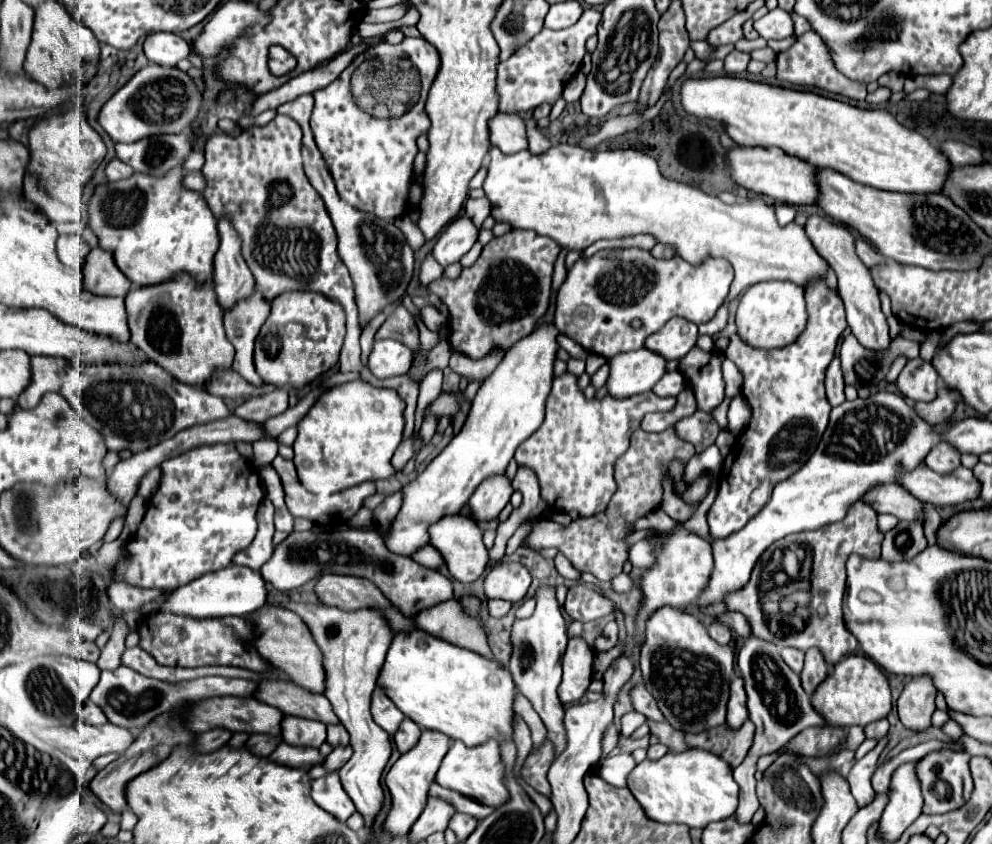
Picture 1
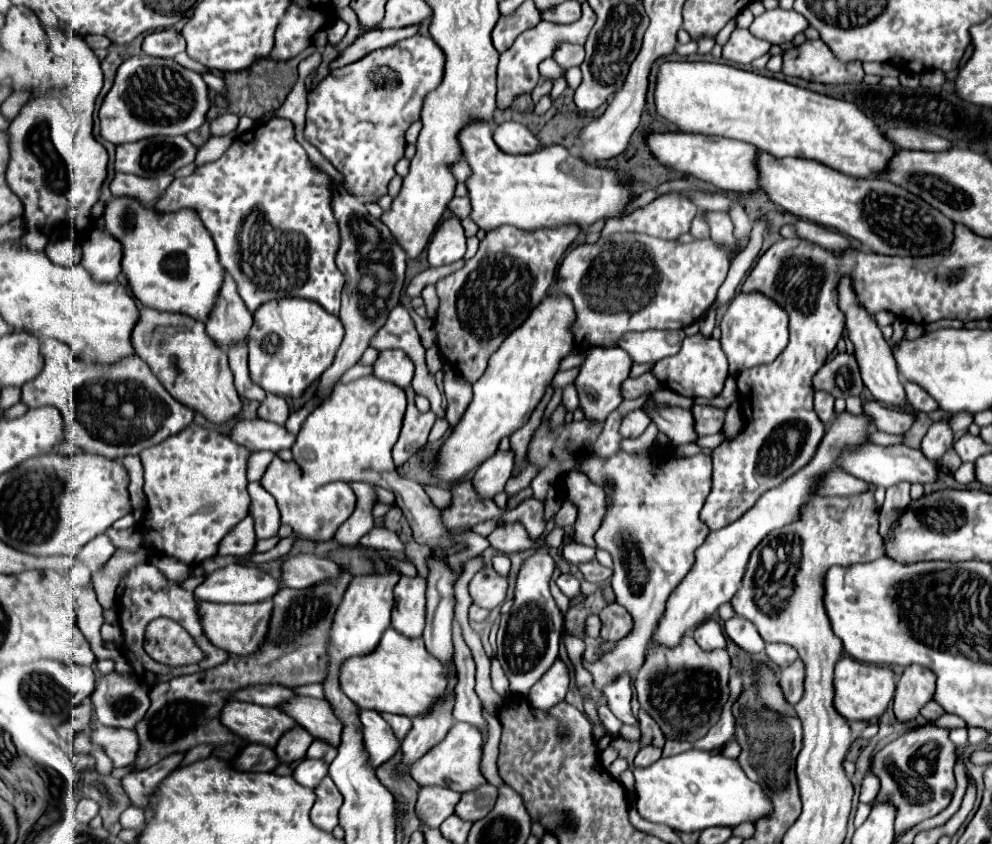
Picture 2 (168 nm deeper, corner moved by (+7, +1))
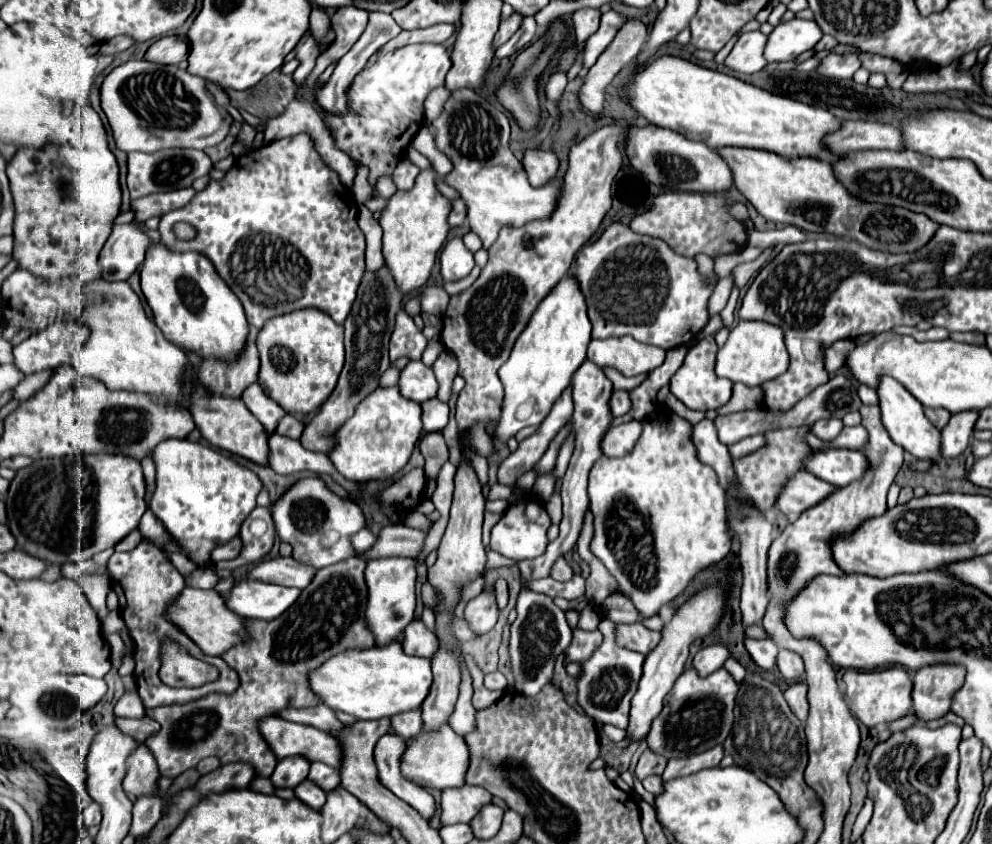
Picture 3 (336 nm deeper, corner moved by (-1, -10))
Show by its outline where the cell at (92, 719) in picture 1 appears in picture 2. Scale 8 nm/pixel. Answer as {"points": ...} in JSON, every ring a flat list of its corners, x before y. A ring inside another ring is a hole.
{"points":[[84,700,70,712,70,724,76,732,88,732,90,730,90,720,92,720,92,704]]}

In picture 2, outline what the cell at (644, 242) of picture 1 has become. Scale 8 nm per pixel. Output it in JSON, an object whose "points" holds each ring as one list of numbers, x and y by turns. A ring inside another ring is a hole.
{"points":[[664,194,652,204,634,210,626,220,608,220,600,238,616,232,638,232,662,240,676,240,682,232,690,230,690,222,698,208,680,194]]}

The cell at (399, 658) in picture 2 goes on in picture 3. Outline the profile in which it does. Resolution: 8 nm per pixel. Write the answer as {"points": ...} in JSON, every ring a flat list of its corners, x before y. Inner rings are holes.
{"points":[[392,641,370,649,348,649,332,655,308,673,308,685,320,703,332,711,350,713,356,719,380,719,420,707,432,685,432,671,428,659,406,655,402,645]]}

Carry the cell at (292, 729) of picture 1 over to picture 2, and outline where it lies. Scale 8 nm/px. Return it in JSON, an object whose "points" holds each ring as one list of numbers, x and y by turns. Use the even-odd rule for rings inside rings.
{"points":[[296,726,296,728,288,730,288,732,284,732,284,736,278,740,276,754,280,756,282,762,290,764,290,762,306,756,306,750,310,748,312,740,314,738,302,726]]}

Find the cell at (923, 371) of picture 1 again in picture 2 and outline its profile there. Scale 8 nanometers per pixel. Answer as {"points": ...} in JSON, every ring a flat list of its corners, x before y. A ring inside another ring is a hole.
{"points":[[904,380,904,390,906,390,906,398,910,402,910,406,916,410,916,412,932,412,938,408,936,400,918,384,912,384,910,380]]}

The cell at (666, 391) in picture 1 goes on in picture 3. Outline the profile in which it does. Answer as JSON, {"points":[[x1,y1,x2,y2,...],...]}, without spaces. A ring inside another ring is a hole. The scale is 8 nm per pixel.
{"points":[[614,391,610,397,610,413,612,417,620,417,630,411,630,399,628,391]]}

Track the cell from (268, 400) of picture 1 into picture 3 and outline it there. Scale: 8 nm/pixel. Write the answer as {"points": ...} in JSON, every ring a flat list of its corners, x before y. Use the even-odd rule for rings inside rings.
{"points":[[286,415,286,417,278,423,278,429,276,429,276,433,286,435,286,437,290,437,290,439,300,439,302,431,304,431,304,423,298,421,298,419,294,419,292,415]]}

